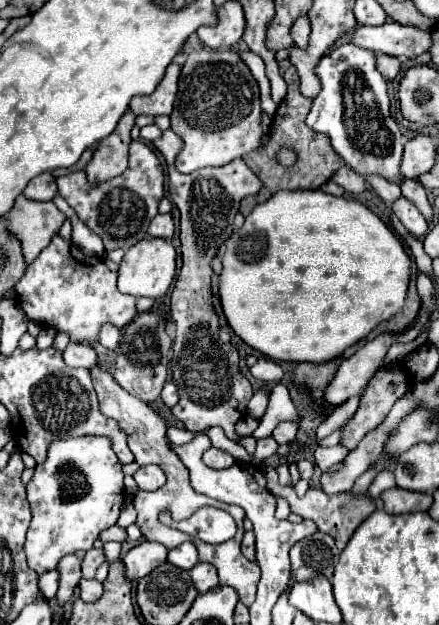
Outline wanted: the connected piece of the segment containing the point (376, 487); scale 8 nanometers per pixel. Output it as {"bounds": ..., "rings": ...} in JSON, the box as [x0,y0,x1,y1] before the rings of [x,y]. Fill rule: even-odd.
{"bounds":[369,469,395,503],"rings":[[[383,469],[383,471],[375,477],[375,481],[371,483],[369,495],[379,503],[379,495],[381,495],[383,491],[391,489],[391,487],[395,487],[395,477],[393,477],[393,473],[391,473],[389,469]]]}

